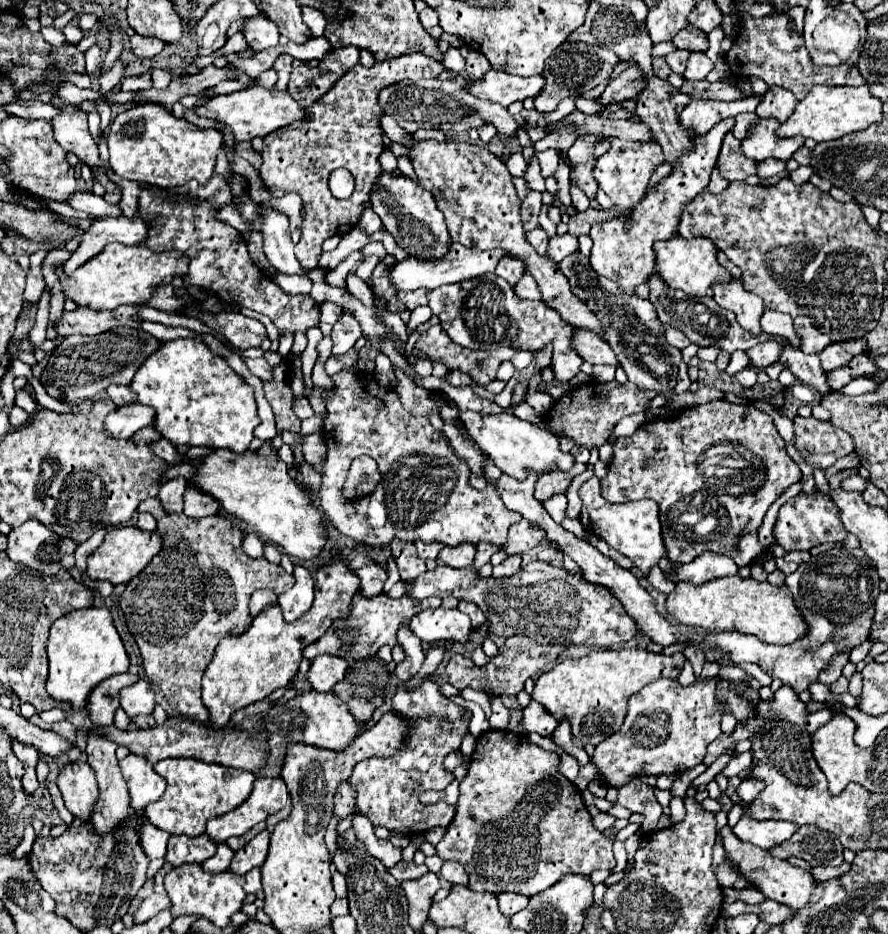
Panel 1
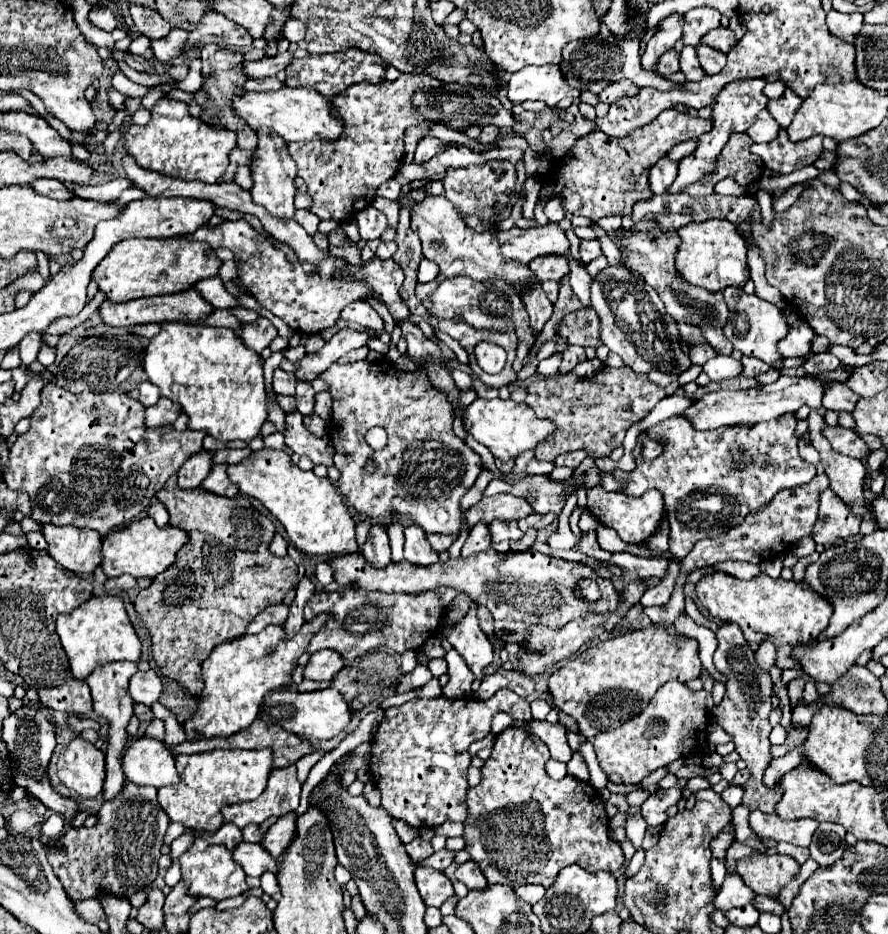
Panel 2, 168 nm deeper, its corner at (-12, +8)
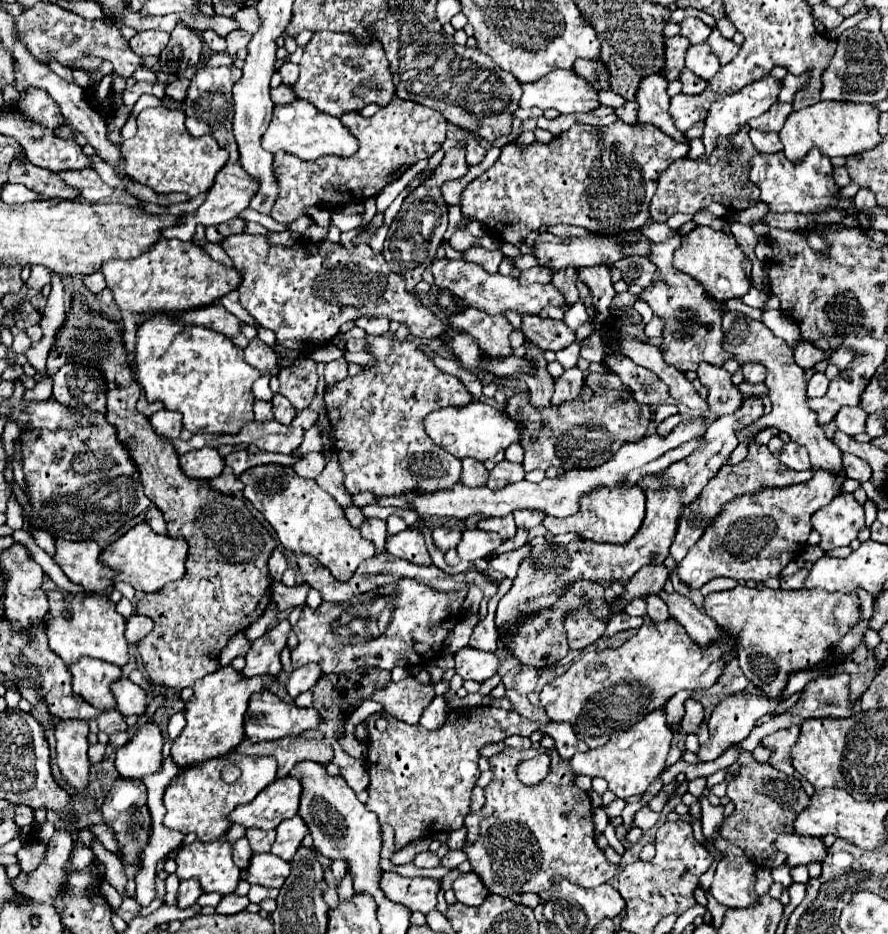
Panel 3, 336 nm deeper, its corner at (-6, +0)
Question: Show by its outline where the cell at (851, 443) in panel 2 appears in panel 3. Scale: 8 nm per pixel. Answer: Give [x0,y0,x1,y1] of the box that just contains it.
[843,453,871,481]

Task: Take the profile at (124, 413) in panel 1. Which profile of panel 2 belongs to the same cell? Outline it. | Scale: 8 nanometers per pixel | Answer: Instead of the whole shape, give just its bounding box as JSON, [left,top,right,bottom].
[147,397,181,427]

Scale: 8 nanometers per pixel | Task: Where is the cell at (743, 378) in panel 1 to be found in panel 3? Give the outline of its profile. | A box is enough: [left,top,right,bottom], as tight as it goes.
[742,363,766,383]

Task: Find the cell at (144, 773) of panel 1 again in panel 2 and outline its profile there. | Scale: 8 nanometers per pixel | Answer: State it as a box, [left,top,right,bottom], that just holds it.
[123,735,179,787]

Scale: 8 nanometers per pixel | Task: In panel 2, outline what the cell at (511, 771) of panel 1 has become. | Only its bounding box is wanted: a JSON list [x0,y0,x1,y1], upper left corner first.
[465,727,625,889]

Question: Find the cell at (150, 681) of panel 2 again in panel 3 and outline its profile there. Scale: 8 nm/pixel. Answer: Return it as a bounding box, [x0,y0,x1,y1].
[113,677,147,715]

